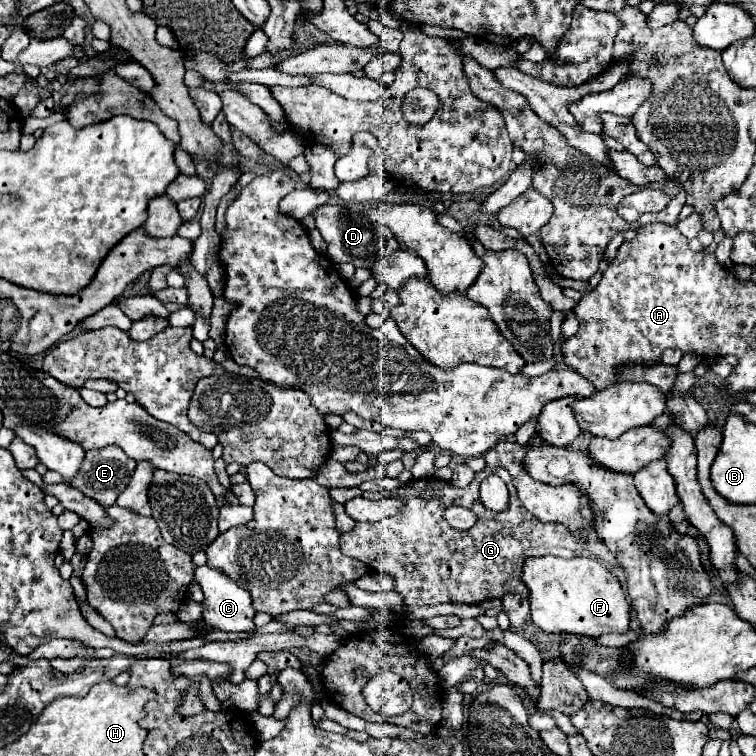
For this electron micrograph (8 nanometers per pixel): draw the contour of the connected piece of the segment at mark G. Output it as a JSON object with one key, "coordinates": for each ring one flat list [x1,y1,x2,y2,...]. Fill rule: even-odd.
{"coordinates":[[485,468,477,474,477,478,467,486,467,488,455,488,447,482,435,482,431,480,411,480,407,486,399,488,395,492,397,498,407,500,405,506,401,508,399,514,389,516,381,522,375,524,357,524,351,532,341,534,341,552,357,558,361,562,365,562,367,566,373,566,381,572,387,572,395,578,395,592,399,592,405,598,405,604,417,604,417,606,427,606,427,604,443,604,443,602,459,602,459,604,481,604,483,600,489,598,501,598,507,592,517,592,521,596,527,596,527,586,521,580,521,566,525,562,523,550,529,546,543,546,543,548,553,548,553,546,563,546,569,550,575,550,577,554,581,550,585,550,585,546,581,544,581,540,575,540,575,536,559,524,543,524,539,522,535,516,531,516,523,506,519,506,517,502,511,502,511,508,495,514,483,508,483,504,479,502,479,484,483,478,487,478,489,474,497,474,501,476,505,482,507,478,511,478,507,474,507,470,499,470,499,468],[449,506,463,506,469,508,477,514,477,524,467,530,467,532,457,532,453,530,445,518,443,512],[405,564,413,564,415,570,407,572]]}

